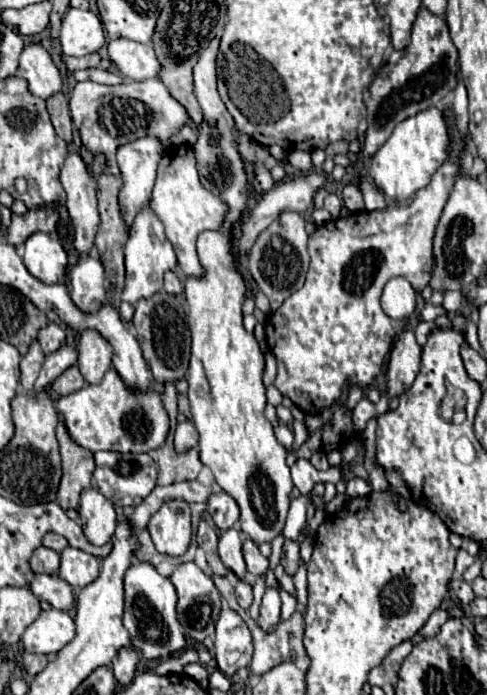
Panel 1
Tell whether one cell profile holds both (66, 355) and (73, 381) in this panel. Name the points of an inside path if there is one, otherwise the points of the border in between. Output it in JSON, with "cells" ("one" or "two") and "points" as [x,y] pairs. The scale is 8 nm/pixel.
{"cells":"two","points":[[50,390],[50,385],[63,372],[65,372],[67,368],[76,365]]}

